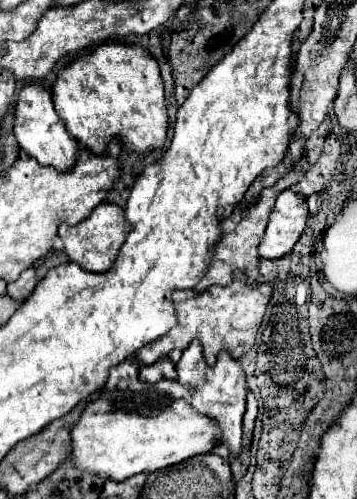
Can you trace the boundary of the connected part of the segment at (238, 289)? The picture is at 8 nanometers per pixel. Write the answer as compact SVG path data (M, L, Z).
M236 272L232 276L234 278L228 286L210 286L204 292L196 292L192 288L190 290L176 290L172 300L174 300L174 306L178 312L178 324L168 334L158 338L156 342L138 350L138 354L136 354L138 362L152 364L152 362L164 358L174 348L186 350L194 338L198 338L202 342L204 358L206 358L208 366L214 366L216 356L222 350L228 350L232 354L232 358L240 358L242 354L246 354L256 342L258 328L262 324L266 306L272 298L274 280L260 282L260 284L254 284L254 282L246 284L244 272Z

